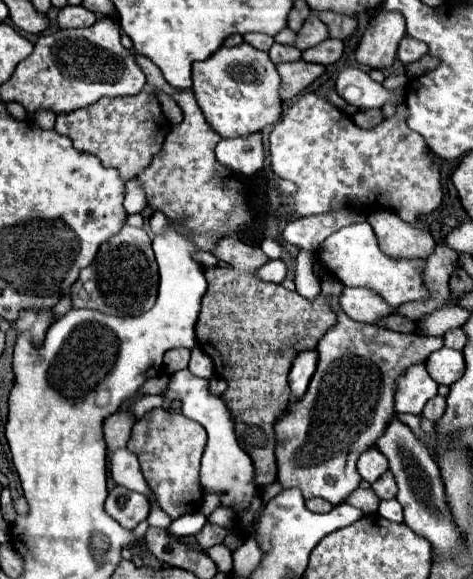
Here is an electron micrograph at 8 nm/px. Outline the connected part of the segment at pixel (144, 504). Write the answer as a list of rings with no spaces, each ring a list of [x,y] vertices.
[[[115,486],[107,496],[105,510],[123,528],[133,530],[141,520],[149,516],[149,500],[139,492]]]

